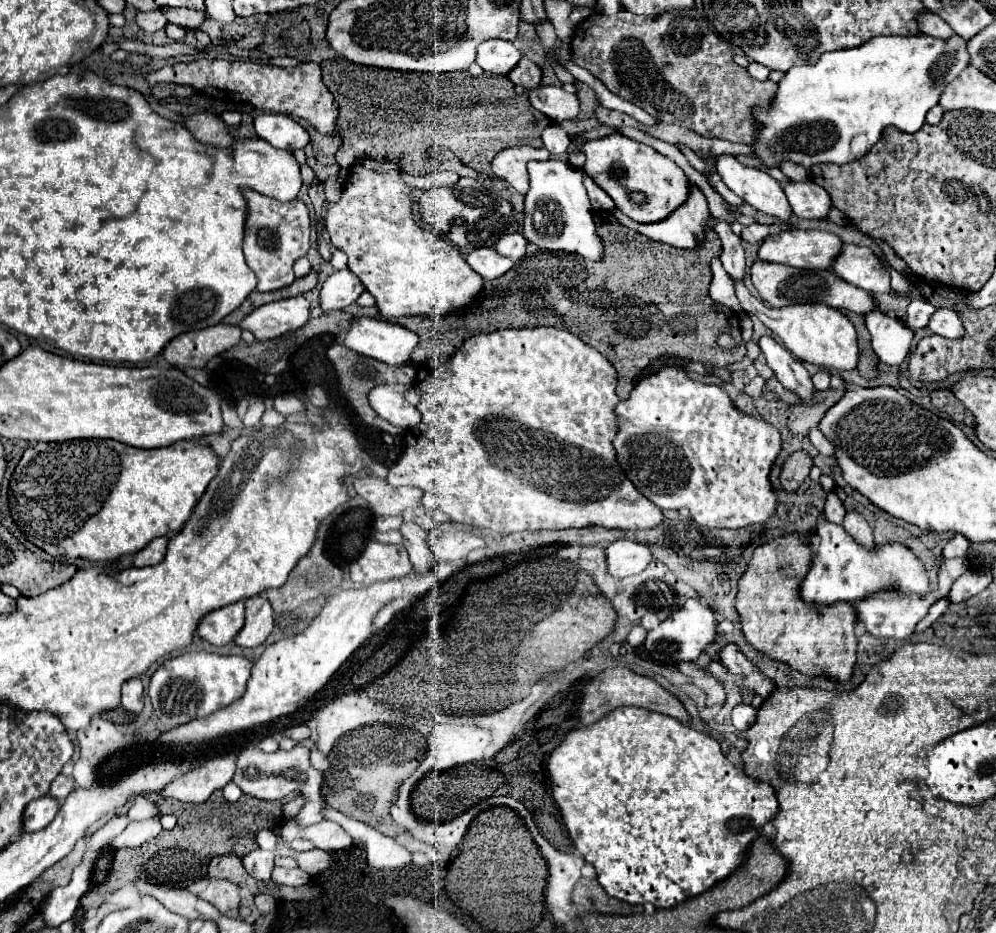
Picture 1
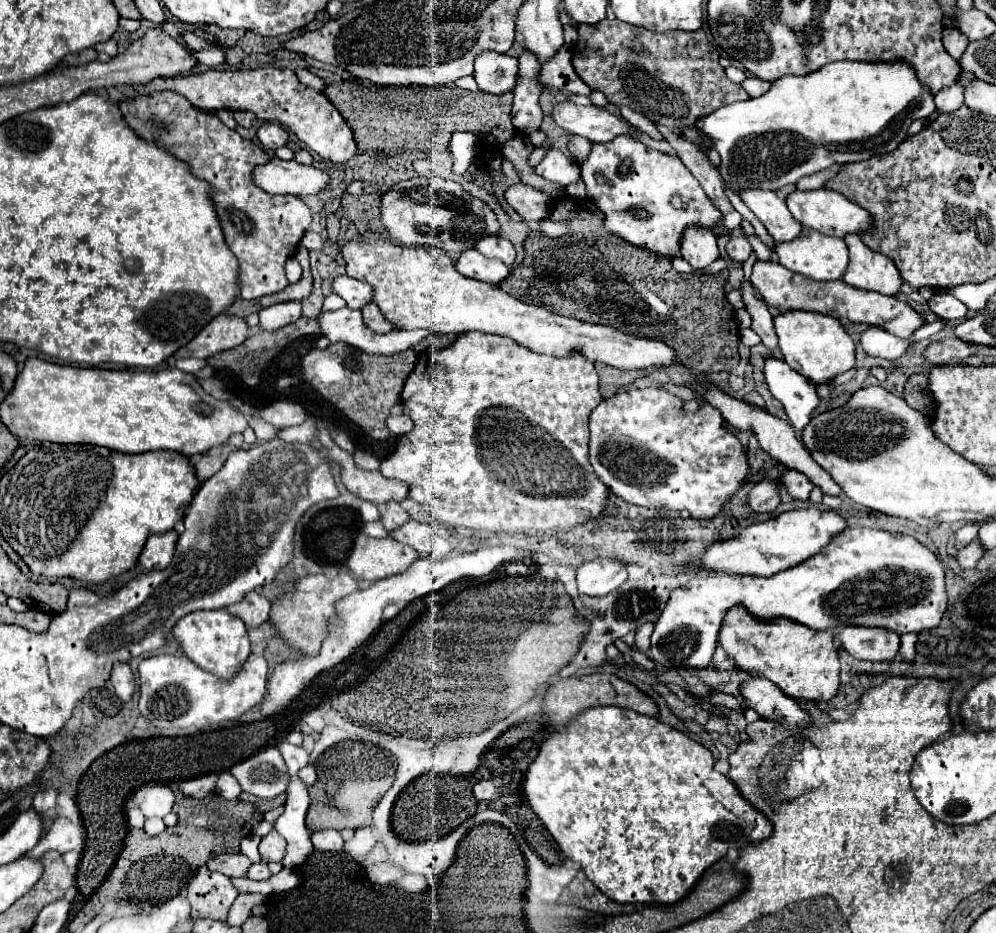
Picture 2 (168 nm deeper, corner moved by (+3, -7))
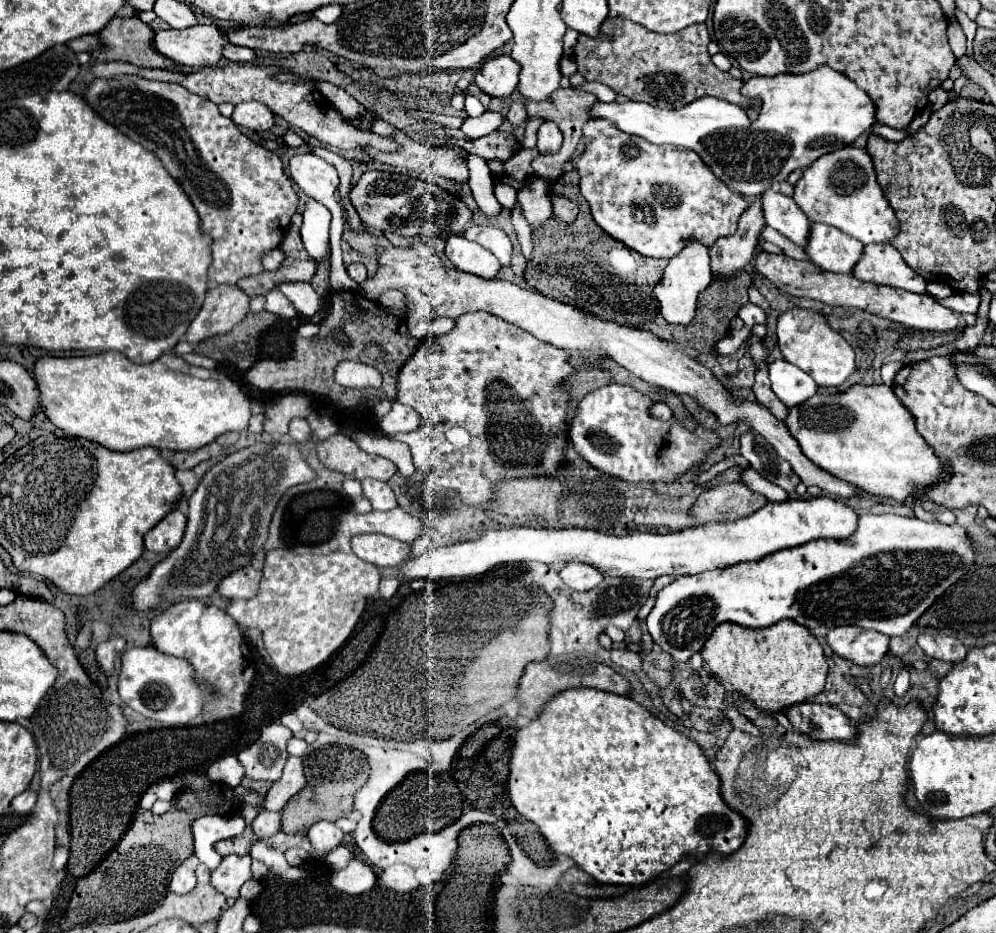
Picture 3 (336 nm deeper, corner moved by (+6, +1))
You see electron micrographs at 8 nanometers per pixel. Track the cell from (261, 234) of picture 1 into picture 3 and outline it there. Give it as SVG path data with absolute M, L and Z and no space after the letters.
M138 75L94 79L84 91L84 101L120 133L140 143L144 149L152 149L162 161L164 169L186 191L200 215L202 231L212 239L212 265L208 269L210 279L216 283L234 285L238 279L262 271L260 257L280 245L290 217L298 207L298 195L292 189L292 181L286 177L282 161L274 151L268 151L248 139L228 117L218 111L218 105L176 83L148 81Z

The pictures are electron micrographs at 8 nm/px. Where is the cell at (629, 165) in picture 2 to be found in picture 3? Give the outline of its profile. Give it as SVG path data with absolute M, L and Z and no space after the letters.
M590 119L584 125L584 143L586 149L576 163L582 197L588 201L594 221L610 237L640 255L672 259L692 241L712 247L718 237L736 233L738 219L750 205L744 195L726 187L694 151L672 145L654 145L638 135L616 129L606 119Z

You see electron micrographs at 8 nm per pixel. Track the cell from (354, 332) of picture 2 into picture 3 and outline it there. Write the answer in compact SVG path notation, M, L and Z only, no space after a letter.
M288 281L288 283L280 283L278 289L294 303L298 313L306 317L312 317L322 309L322 297L312 289L310 283Z

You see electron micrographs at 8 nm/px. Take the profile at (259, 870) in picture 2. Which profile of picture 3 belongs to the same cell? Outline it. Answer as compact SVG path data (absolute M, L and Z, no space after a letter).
M226 855L222 857L222 863L212 871L210 883L214 889L218 889L222 895L240 898L239 889L242 883L246 883L252 877L250 871L250 855Z

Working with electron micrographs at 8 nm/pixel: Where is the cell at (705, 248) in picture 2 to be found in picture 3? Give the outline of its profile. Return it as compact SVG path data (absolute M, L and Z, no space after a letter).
M690 243L680 255L668 261L664 275L660 283L654 287L654 295L660 303L660 315L674 325L690 325L696 315L696 303L698 295L710 285L712 273L710 273L710 257L708 247L700 247L700 243Z

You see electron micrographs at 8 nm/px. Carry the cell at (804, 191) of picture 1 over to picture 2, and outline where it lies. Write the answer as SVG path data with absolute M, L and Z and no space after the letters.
M797 189L787 197L787 209L803 227L815 229L823 235L843 237L847 233L863 233L871 227L871 215L867 215L867 211L863 211L861 207L855 207L855 203L845 199L843 195L827 189L813 189L813 191Z

